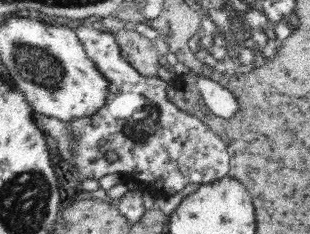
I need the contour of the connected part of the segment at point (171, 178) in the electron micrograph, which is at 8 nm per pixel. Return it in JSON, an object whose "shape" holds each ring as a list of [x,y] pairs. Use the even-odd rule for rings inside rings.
{"shape":[[[78,25],[74,32],[84,45],[88,57],[94,60],[98,70],[110,81],[110,94],[100,112],[90,118],[76,118],[76,121],[71,120],[69,124],[70,133],[76,139],[74,161],[78,163],[78,169],[95,180],[108,172],[118,173],[123,179],[144,182],[148,186],[154,186],[156,190],[164,190],[165,194],[176,194],[186,184],[209,183],[229,172],[230,157],[223,140],[198,117],[181,110],[174,101],[168,99],[166,81],[158,75],[142,76],[142,73],[132,67],[122,56],[114,33],[84,25]]]}

